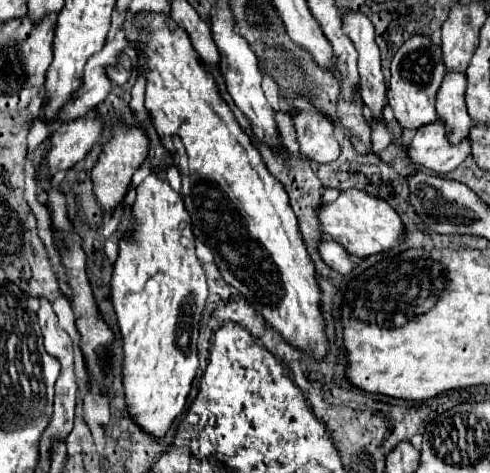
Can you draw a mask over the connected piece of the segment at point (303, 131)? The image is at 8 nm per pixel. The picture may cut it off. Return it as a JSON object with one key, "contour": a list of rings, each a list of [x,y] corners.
{"contour":[[[298,112],[292,114],[296,142],[300,146],[300,154],[306,158],[328,164],[340,156],[340,144],[334,138],[334,120],[320,112]]]}

